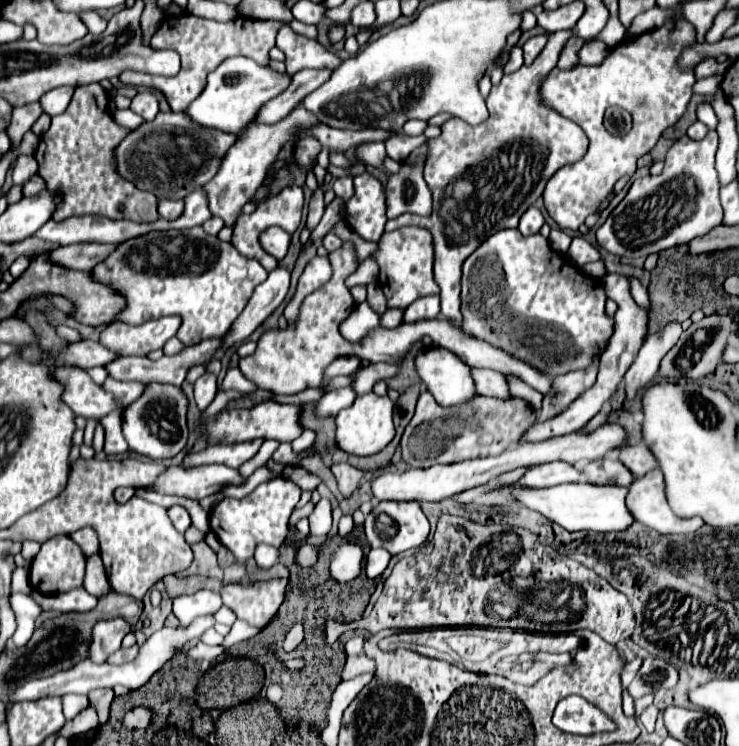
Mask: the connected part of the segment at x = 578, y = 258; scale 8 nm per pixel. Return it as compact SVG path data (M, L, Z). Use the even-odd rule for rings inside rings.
M578 235L578 237L572 239L572 245L570 245L570 249L568 249L568 257L570 257L578 267L582 267L582 265L586 265L586 263L590 263L590 261L598 261L598 259L600 259L600 253L598 253L598 249L592 247L582 235Z

